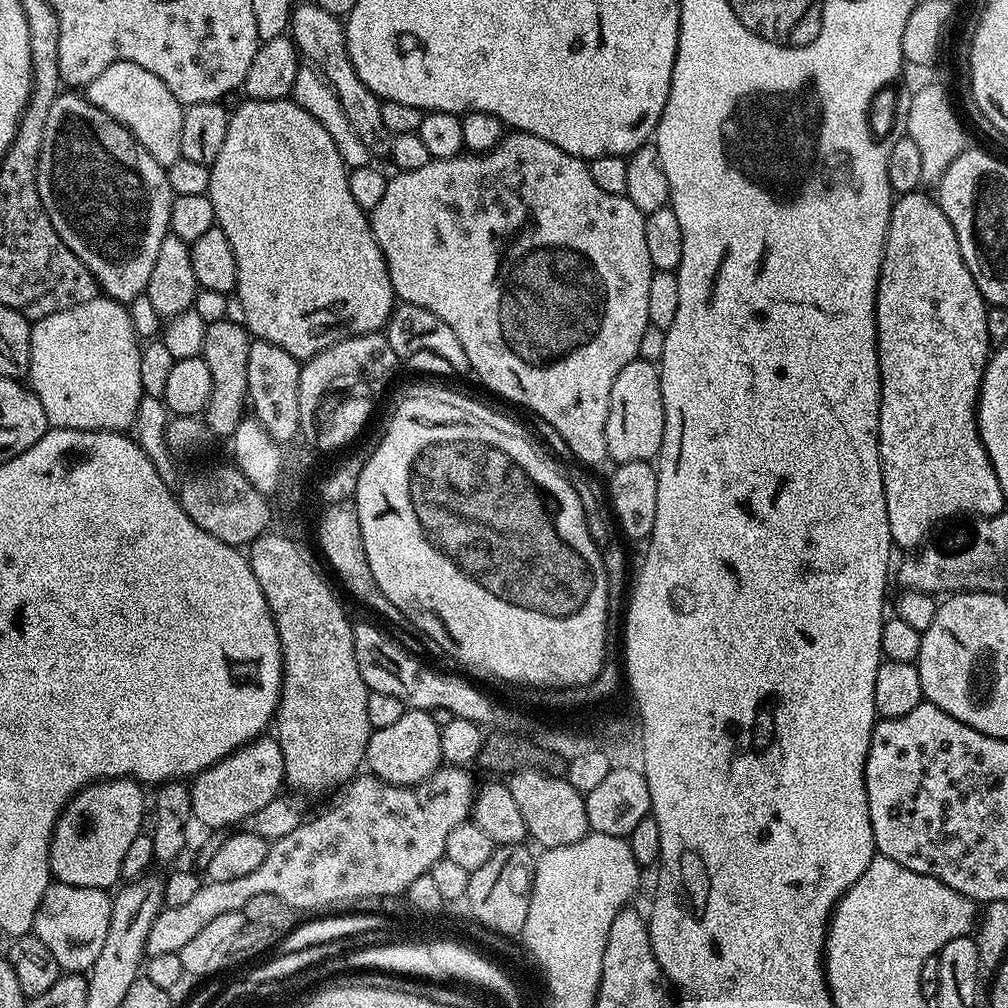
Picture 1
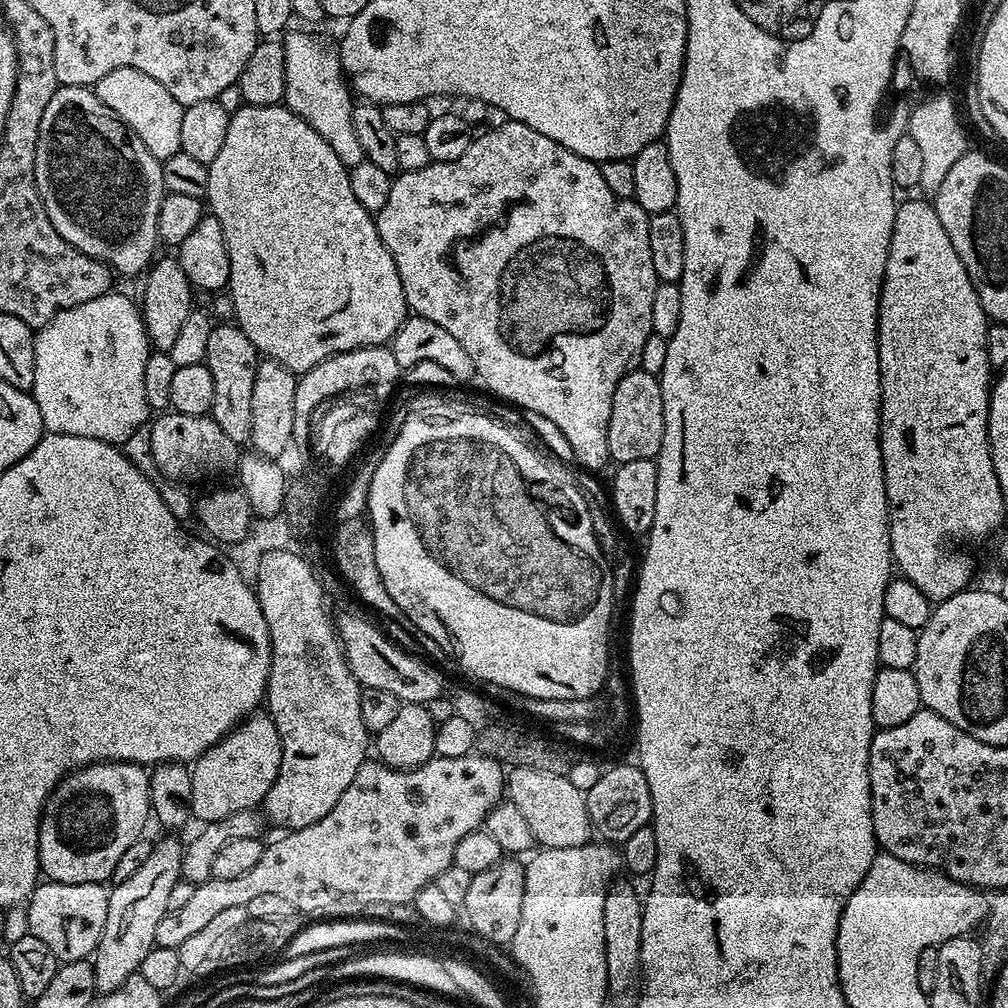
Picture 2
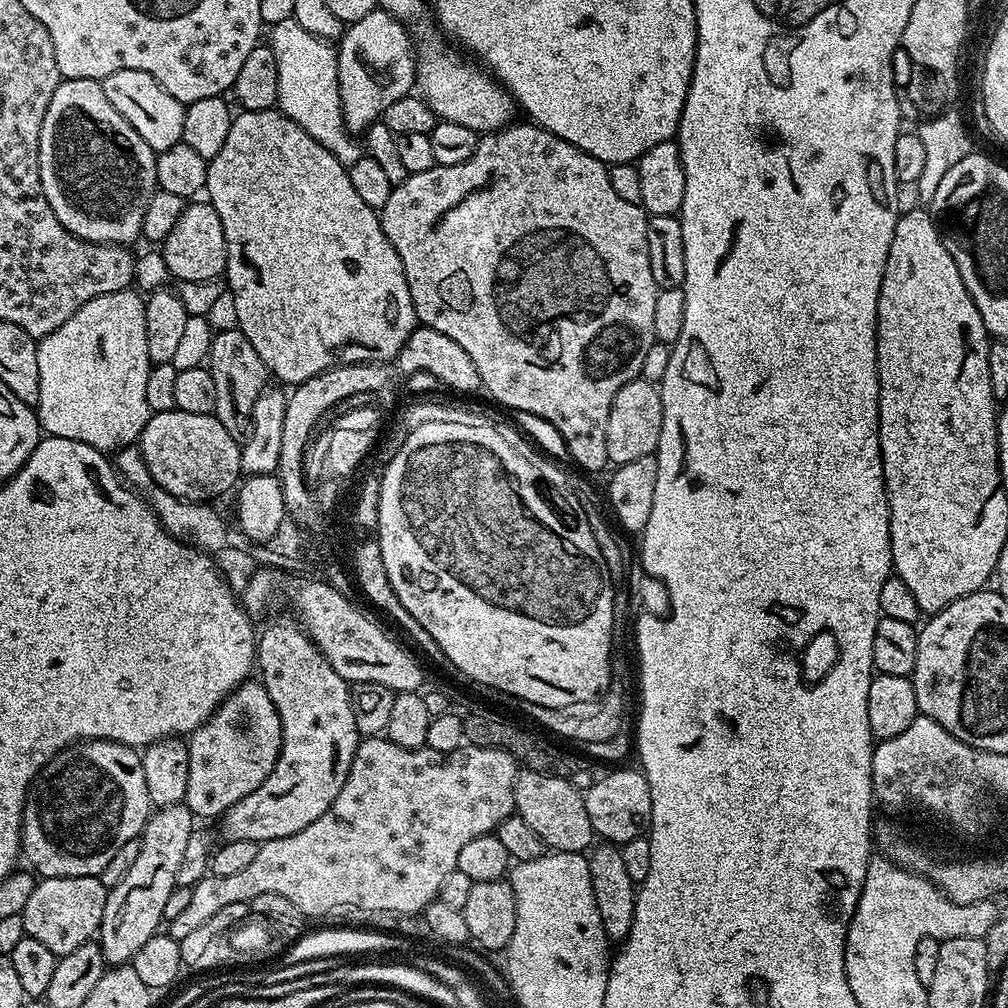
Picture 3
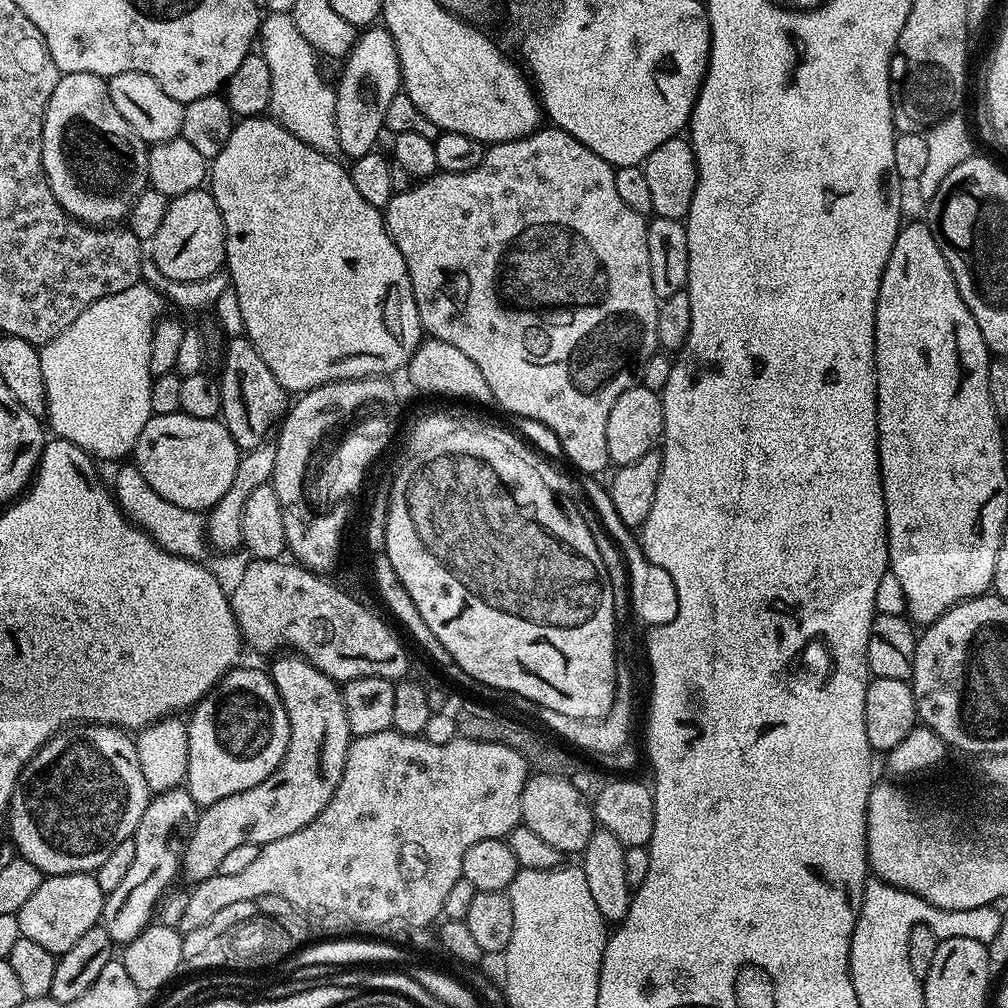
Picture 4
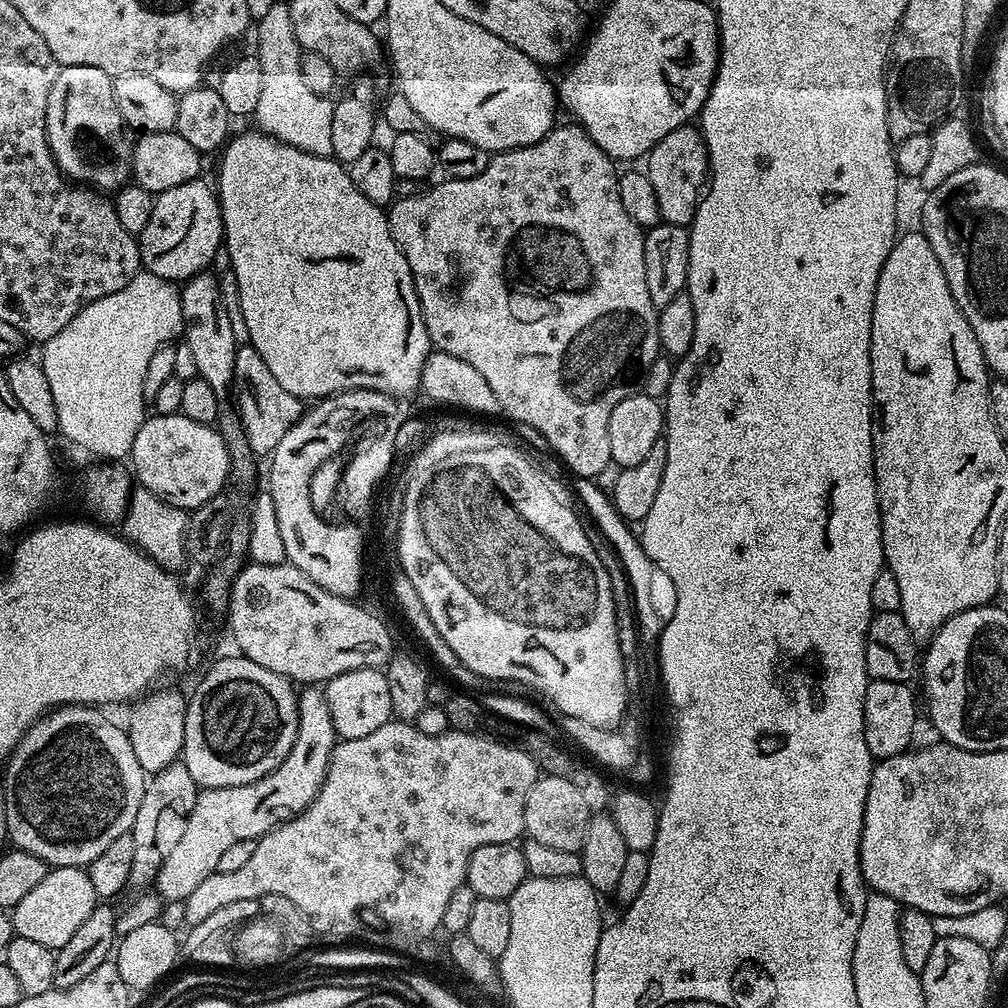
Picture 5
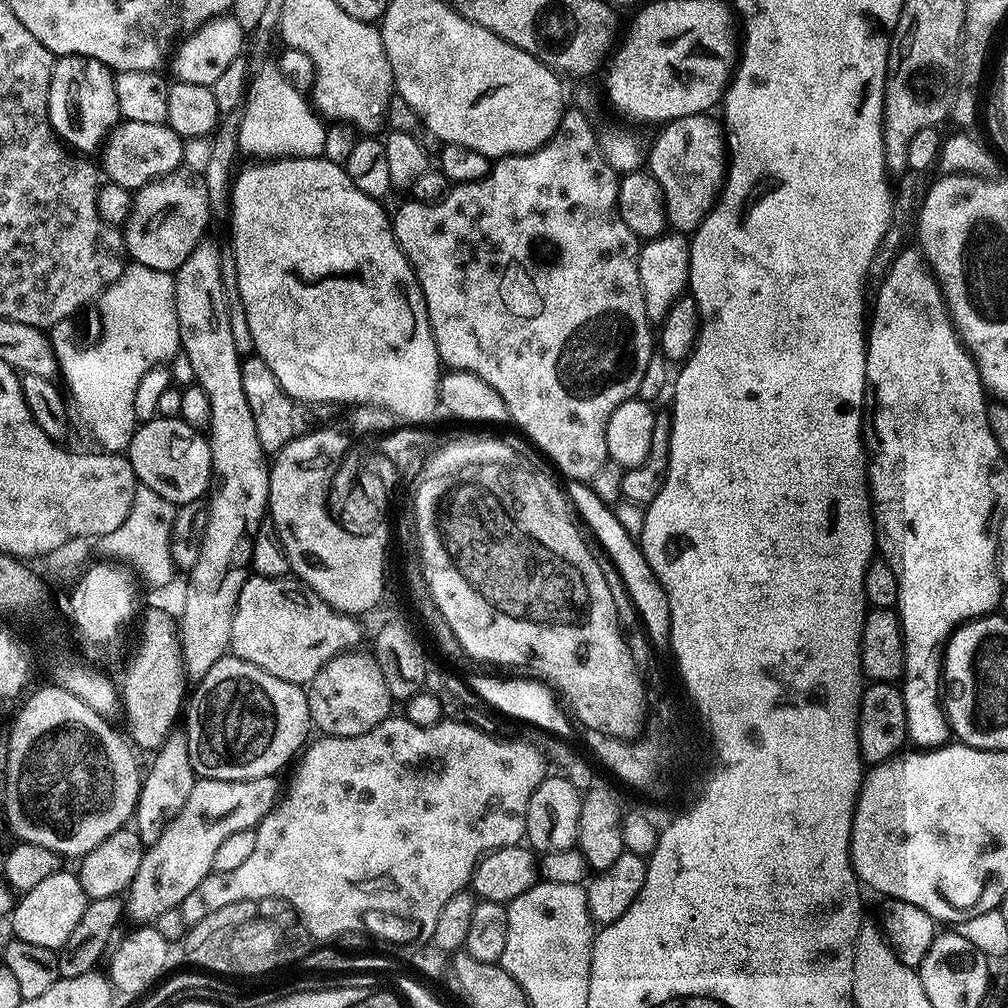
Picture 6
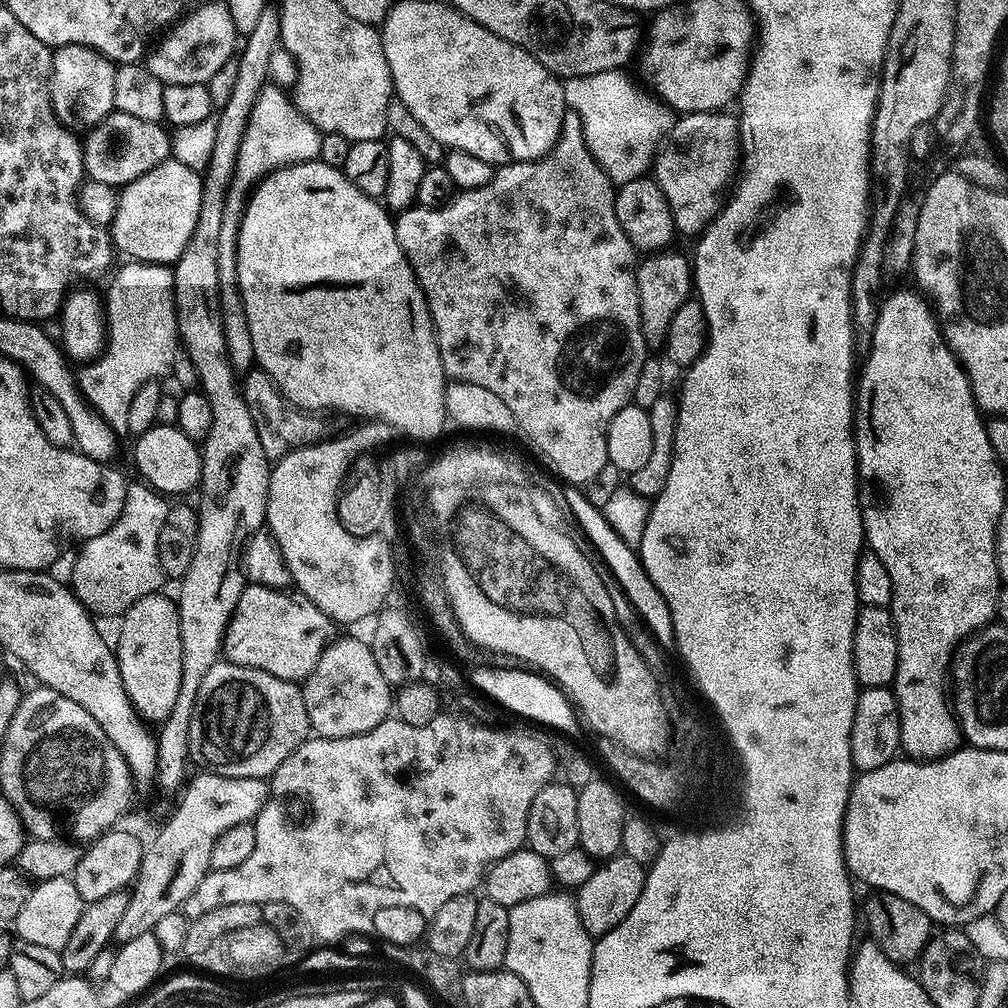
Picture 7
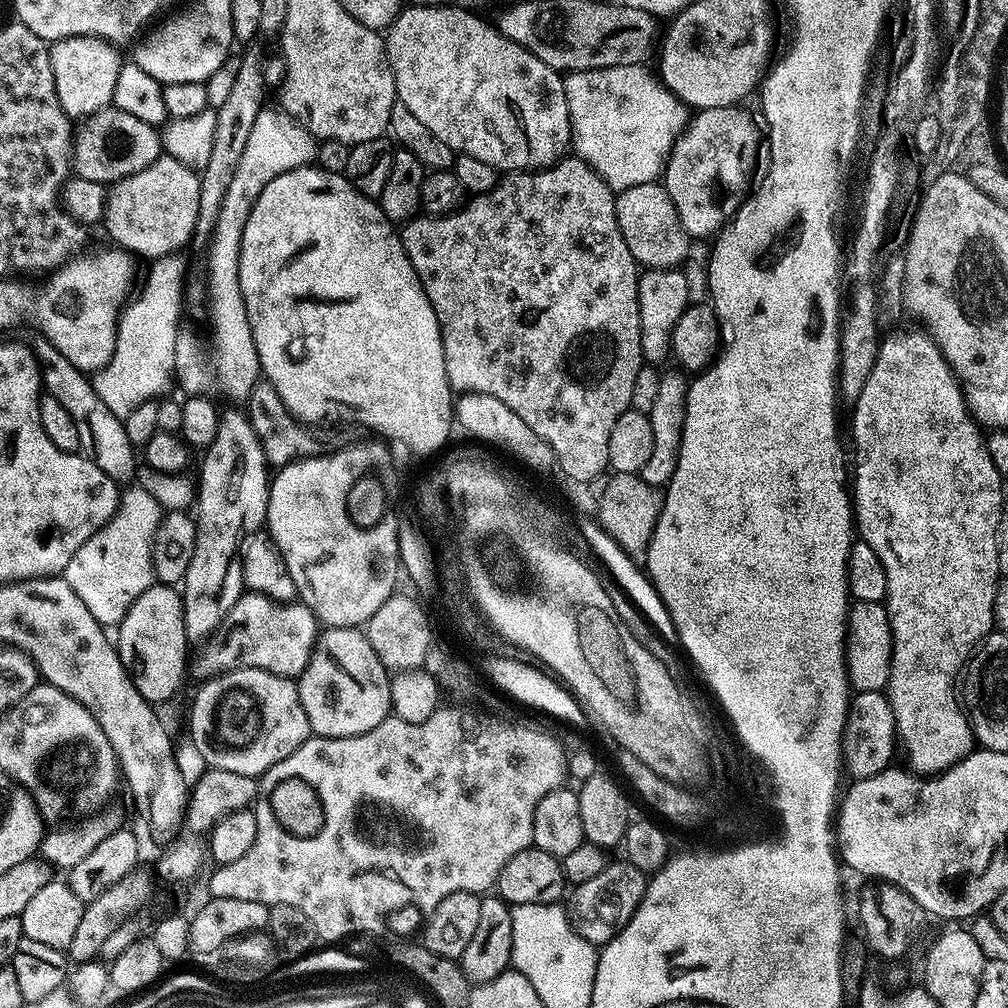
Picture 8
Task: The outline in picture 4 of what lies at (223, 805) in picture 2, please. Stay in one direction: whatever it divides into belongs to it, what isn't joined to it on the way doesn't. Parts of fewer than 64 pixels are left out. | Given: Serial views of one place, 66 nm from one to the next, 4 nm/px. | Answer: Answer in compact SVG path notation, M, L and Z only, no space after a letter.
M260 668L230 669L191 709L186 723L186 790L198 806L222 802L230 794L258 786L283 762L290 742L290 718L286 718L282 698L278 698L271 675Z

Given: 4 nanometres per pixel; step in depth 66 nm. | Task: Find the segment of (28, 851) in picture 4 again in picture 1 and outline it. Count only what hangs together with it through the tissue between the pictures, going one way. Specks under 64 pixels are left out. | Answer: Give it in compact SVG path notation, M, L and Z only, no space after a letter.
M112 778L107 782L88 784L64 805L56 820L52 831L52 841L48 847L50 870L59 883L105 890L117 887L122 870L122 854L126 854L126 850L130 850L134 838L141 835L142 826L144 824L145 827L146 824L146 796L144 800L143 791L145 792L145 789L135 780Z

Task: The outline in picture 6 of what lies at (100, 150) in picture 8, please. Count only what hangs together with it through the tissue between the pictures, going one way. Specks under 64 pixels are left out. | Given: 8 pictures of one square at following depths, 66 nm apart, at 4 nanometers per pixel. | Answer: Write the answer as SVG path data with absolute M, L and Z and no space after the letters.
M124 120L116 125L108 133L108 139L103 145L104 152L104 172L107 179L113 184L122 186L129 190L139 190L145 188L154 180L159 180L179 169L184 162L184 140L176 131L168 127L167 123L154 124L152 122L130 122Z

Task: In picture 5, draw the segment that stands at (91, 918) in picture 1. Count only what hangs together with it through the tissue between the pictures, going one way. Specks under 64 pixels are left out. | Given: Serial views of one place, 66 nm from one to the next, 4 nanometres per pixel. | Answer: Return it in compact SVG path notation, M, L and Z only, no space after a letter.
M53 868L11 909L12 931L22 938L30 938L41 946L59 950L70 942L70 938L78 931L78 926L90 918L96 909L98 897L90 882L87 871L83 868Z

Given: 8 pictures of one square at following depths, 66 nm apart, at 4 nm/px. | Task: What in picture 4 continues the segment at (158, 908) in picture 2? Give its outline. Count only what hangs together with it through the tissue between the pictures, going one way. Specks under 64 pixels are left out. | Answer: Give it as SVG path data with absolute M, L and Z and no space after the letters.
M183 787L155 793L149 799L138 822L136 835L132 837L134 860L130 862L130 870L126 870L122 882L104 898L102 927L113 945L123 946L130 943L138 938L138 934L142 934L144 928L153 923L160 901L173 887L172 878L175 874L177 876L181 869L184 845L197 815L198 805Z

